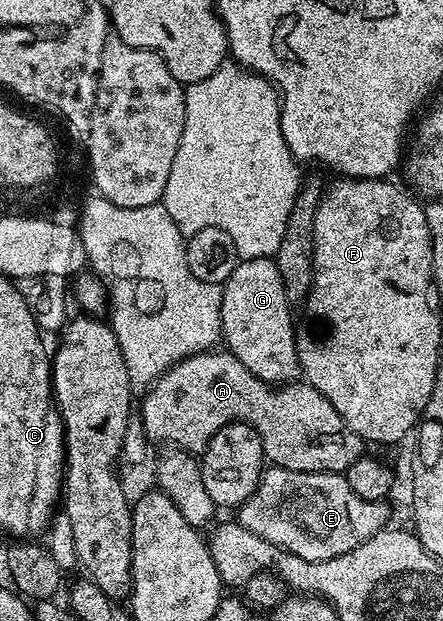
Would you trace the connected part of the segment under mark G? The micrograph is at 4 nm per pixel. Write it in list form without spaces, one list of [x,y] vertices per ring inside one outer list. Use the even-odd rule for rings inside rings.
[[[248,258],[240,261],[229,280],[223,286],[223,299],[221,300],[221,320],[223,329],[221,331],[222,341],[226,349],[235,355],[253,376],[257,376],[262,382],[268,384],[279,384],[283,377],[292,369],[296,369],[295,361],[295,335],[296,327],[291,327],[291,306],[287,297],[287,289],[283,283],[283,277],[278,266],[271,258]]]

